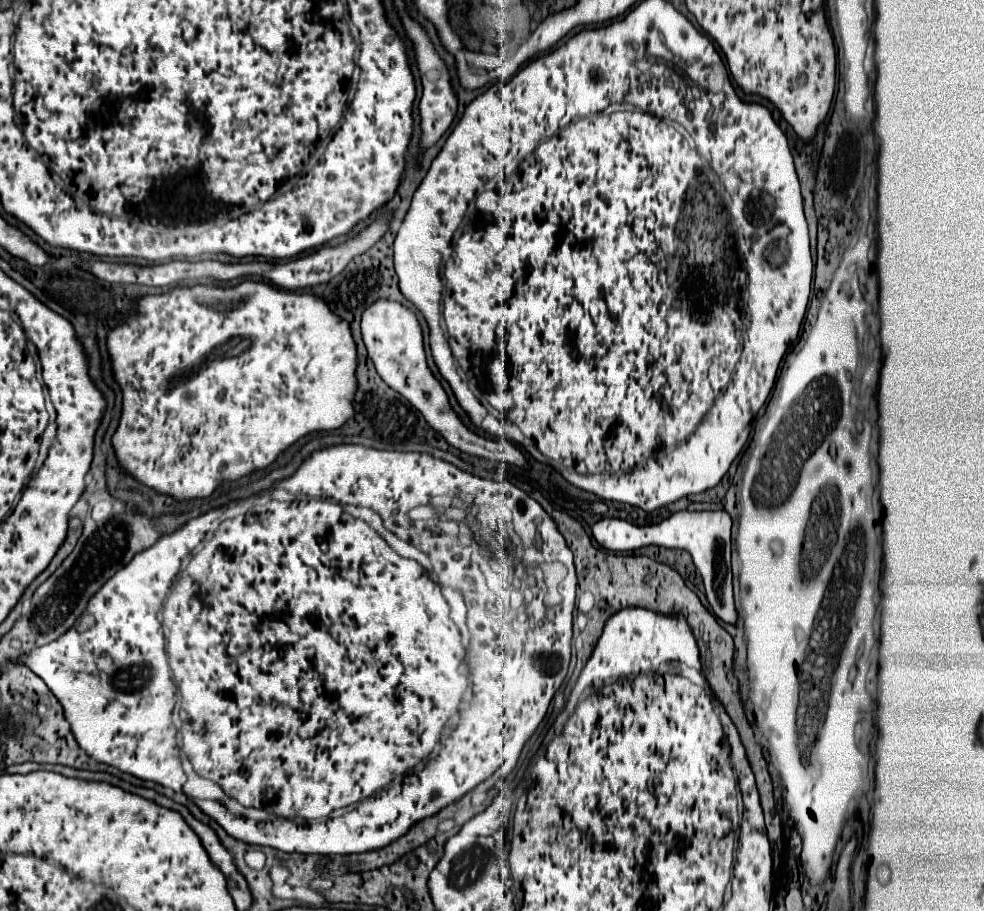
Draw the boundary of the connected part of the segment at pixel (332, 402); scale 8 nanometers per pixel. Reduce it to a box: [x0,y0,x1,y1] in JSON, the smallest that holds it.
[108,282,356,500]

